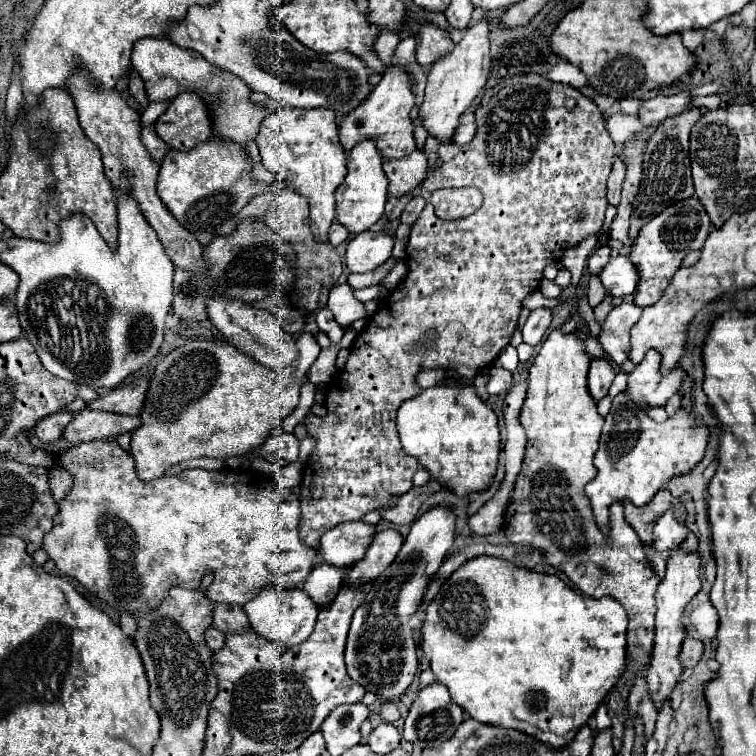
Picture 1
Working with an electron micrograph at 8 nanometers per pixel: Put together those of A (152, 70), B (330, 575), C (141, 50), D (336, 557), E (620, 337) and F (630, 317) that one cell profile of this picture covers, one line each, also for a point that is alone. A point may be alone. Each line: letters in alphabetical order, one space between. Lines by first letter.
A C
B
D
E F

